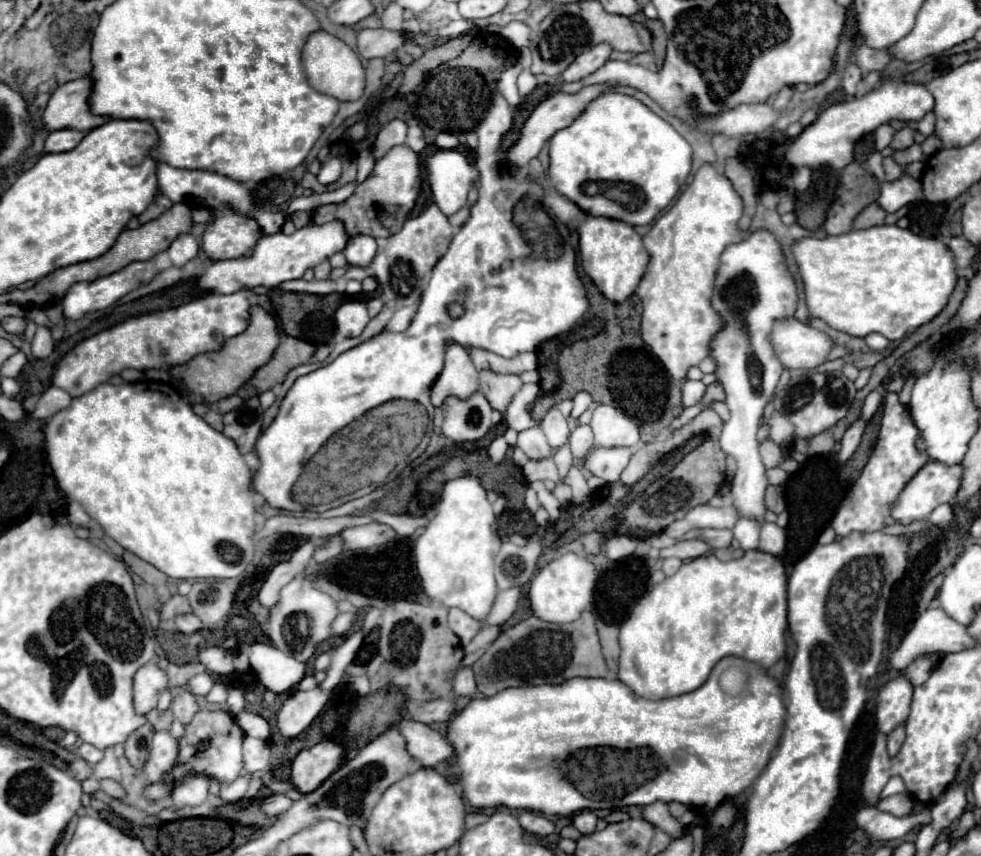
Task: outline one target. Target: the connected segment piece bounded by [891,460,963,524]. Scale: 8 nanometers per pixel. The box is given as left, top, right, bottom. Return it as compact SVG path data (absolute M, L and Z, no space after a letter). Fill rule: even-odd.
M927 462L919 474L907 484L907 488L903 488L903 492L899 494L899 500L893 504L891 514L899 524L909 524L913 520L925 520L933 508L937 508L939 504L951 504L961 488L961 476L963 476L963 466L961 464L953 464L953 466L945 466L941 462Z

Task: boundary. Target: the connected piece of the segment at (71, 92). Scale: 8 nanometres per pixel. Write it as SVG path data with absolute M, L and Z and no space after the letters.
M87 76L59 86L53 92L41 116L43 128L47 132L55 132L63 128L89 132L109 122L109 118L89 114L89 92L91 92L91 80Z

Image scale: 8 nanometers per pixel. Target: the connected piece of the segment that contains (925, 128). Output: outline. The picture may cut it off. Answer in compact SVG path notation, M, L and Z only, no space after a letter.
M929 112L923 120L919 120L919 122L917 122L917 126L915 126L915 128L917 128L925 138L927 138L927 136L931 136L931 134L933 134L933 130L935 130L935 116Z

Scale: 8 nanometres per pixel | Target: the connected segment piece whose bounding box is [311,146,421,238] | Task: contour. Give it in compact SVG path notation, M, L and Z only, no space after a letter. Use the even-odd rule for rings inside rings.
M393 146L381 160L375 162L371 174L357 186L351 198L341 204L325 204L313 212L313 224L325 224L331 220L343 220L349 236L367 234L373 238L385 238L395 234L411 212L421 188L419 158L407 146ZM387 232L387 234L385 234Z

